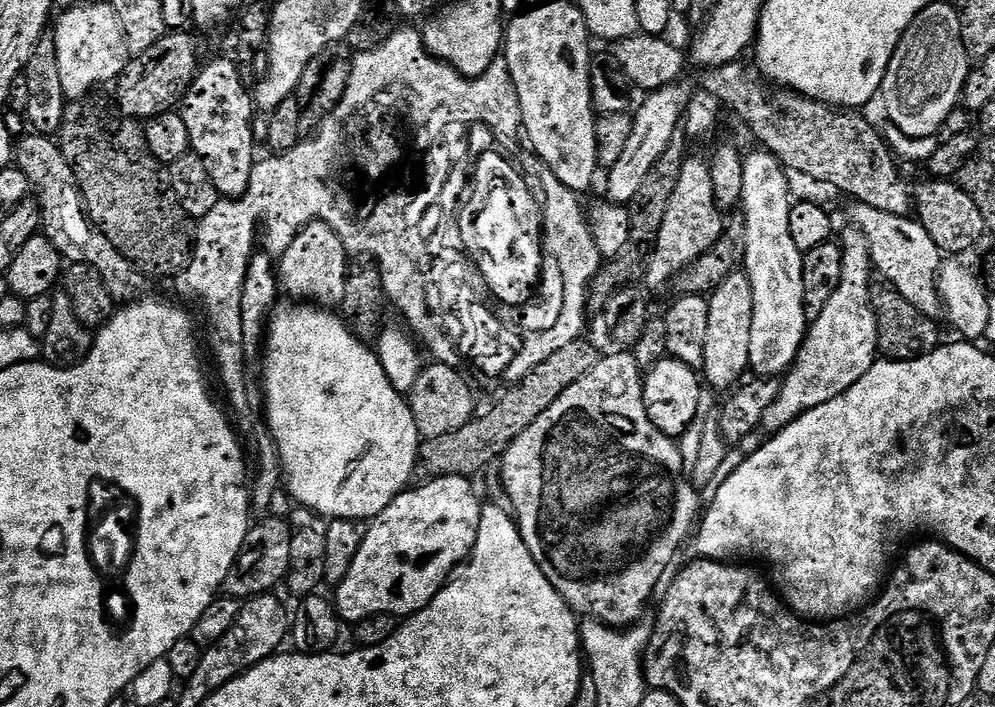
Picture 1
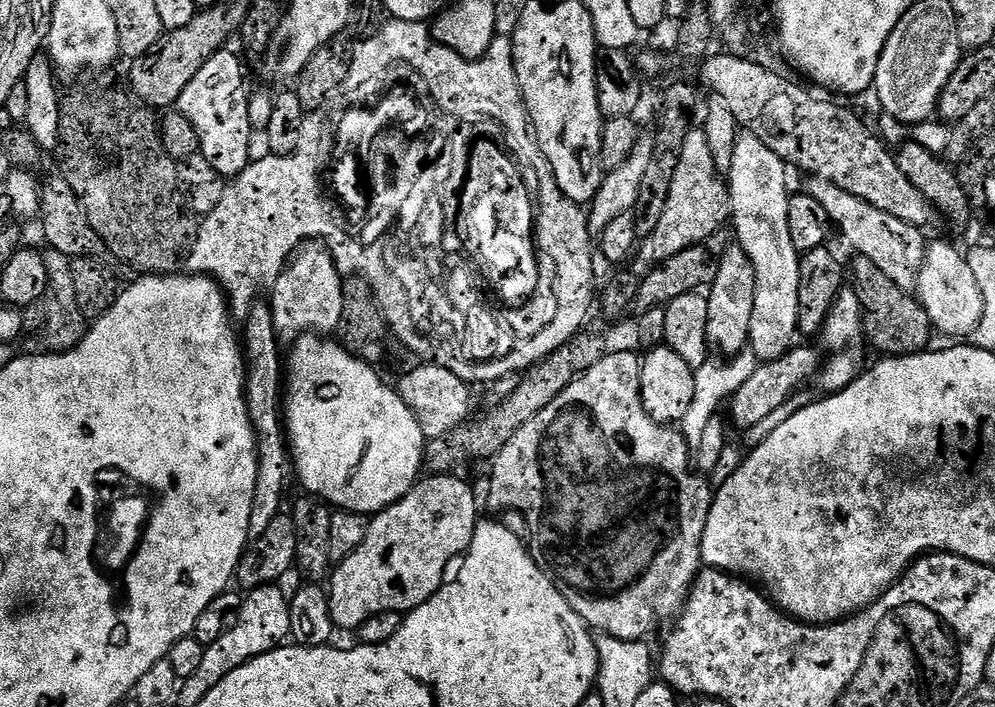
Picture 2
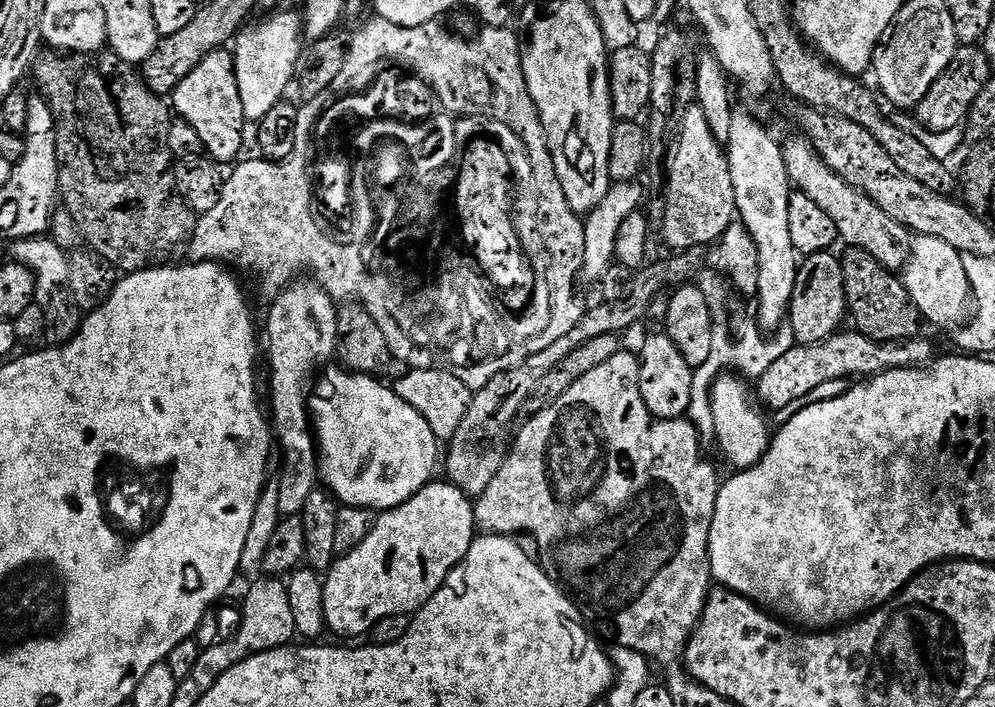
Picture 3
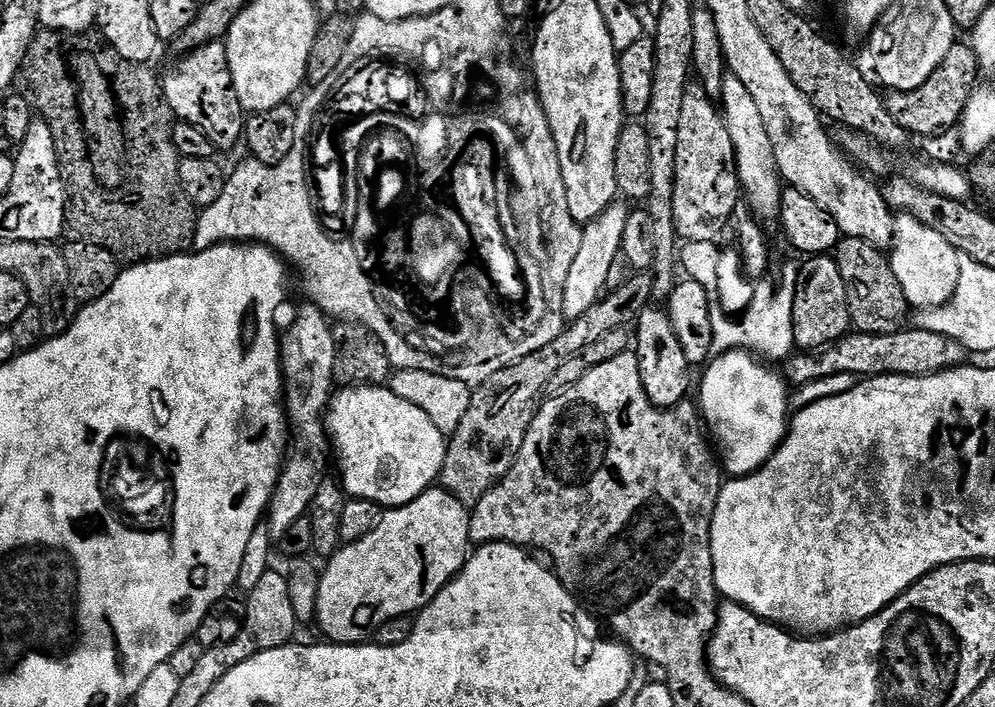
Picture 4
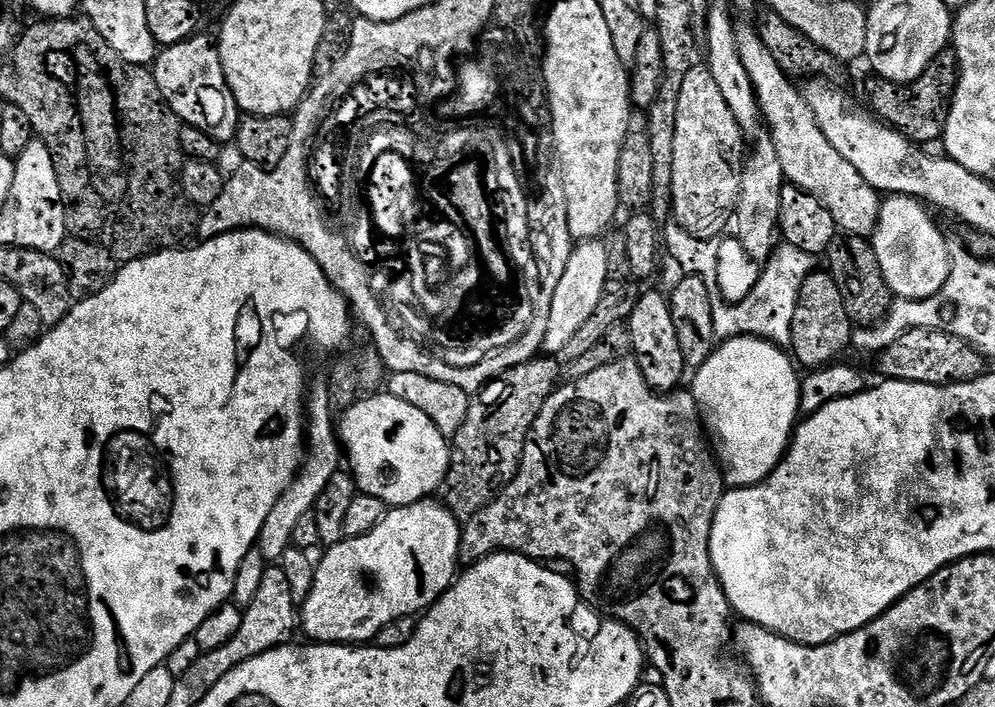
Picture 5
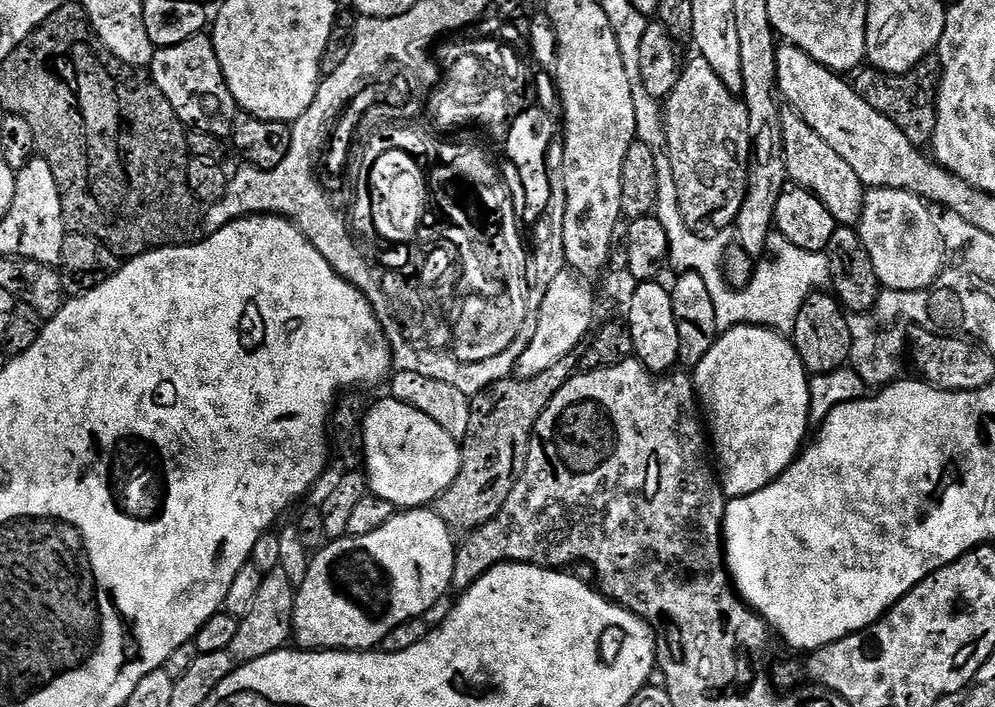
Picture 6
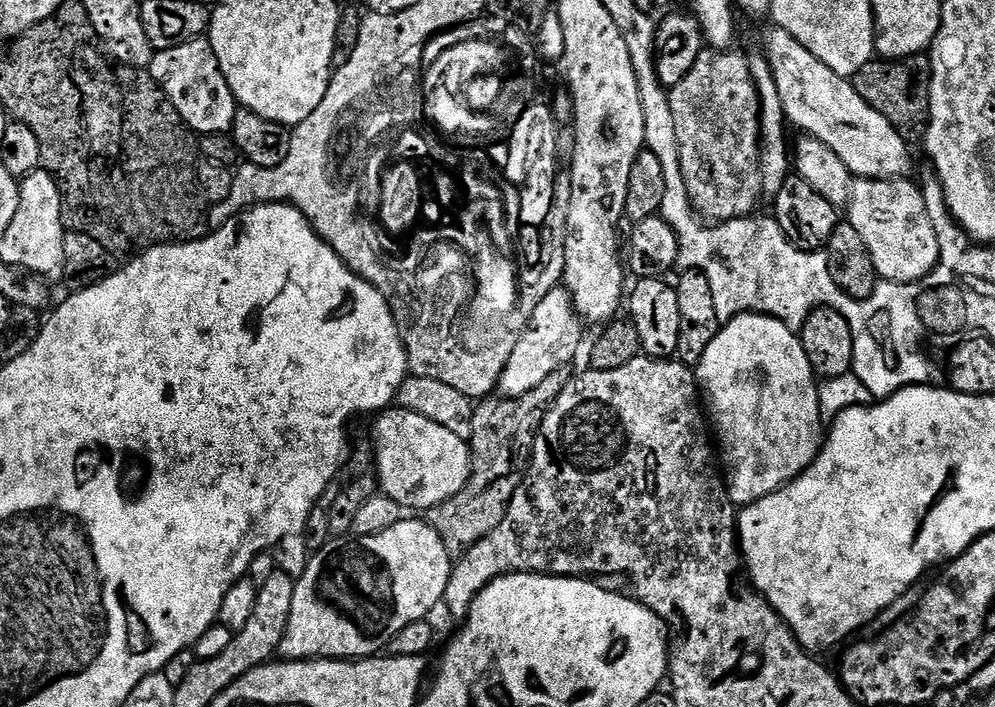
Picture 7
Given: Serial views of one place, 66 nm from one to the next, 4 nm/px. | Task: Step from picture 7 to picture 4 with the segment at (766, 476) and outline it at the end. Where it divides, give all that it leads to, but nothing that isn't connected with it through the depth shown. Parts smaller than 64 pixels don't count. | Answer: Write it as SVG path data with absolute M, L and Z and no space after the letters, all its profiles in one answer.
M733 351L715 357L703 369L704 377L698 380L699 415L707 431L716 435L715 447L723 471L732 478L751 476L760 471L776 453L788 431L790 392L783 375L779 371L771 372L767 367L769 365L757 359L751 351Z

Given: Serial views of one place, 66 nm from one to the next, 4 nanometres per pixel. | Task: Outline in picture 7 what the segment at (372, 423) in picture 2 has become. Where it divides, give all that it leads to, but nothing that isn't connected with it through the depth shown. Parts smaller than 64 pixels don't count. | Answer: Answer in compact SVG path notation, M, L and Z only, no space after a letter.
M399 406L389 407L375 417L374 428L375 471L383 495L394 498L405 510L439 508L454 498L468 484L472 472L472 454L469 441L458 438L422 418L422 414L407 412Z

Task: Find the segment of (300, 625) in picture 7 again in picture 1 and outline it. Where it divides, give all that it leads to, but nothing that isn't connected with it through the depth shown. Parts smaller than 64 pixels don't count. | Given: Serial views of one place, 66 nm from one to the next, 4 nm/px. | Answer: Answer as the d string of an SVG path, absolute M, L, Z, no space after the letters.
M439 476L437 480L421 483L417 492L401 492L386 510L376 515L368 525L366 542L362 542L362 550L358 550L346 578L334 588L334 603L341 621L355 622L383 612L407 618L421 612L440 593L476 547L482 501L476 497L472 483L466 476Z

